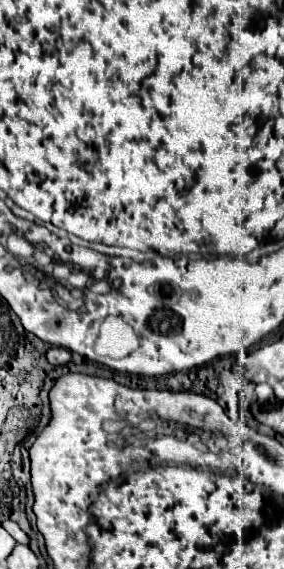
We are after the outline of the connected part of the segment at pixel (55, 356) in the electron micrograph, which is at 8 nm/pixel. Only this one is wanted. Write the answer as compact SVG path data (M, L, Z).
M49 348L47 350L47 360L53 366L63 366L63 364L71 362L71 352L65 350L65 348Z

